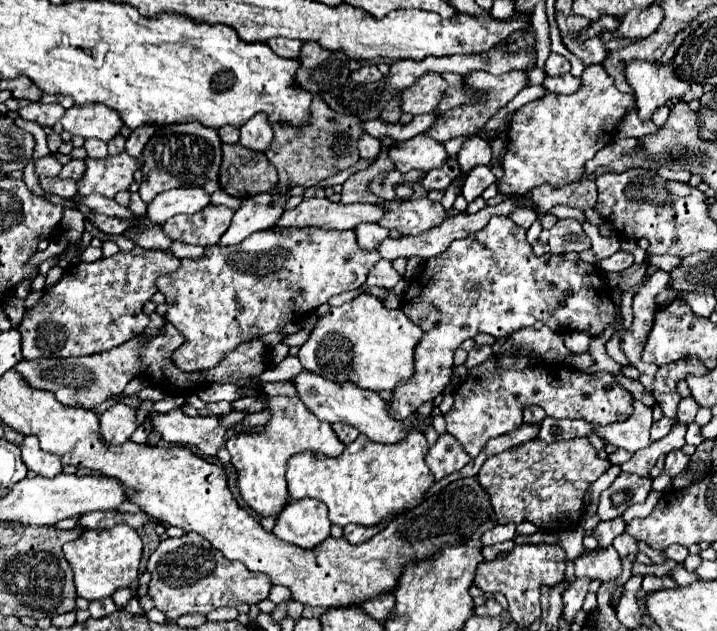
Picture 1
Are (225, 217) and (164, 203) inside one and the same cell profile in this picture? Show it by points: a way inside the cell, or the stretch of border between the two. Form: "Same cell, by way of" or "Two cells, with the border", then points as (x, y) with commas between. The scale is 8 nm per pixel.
Two cells, with the border (161, 225), (169, 220), (169, 218), (179, 214), (196, 214), (210, 203)

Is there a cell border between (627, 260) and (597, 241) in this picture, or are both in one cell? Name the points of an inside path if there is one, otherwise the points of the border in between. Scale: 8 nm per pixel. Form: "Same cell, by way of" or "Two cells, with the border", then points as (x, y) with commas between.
Two cells, with the border (598, 263), (601, 260), (608, 258), (610, 255), (615, 254), (615, 252), (618, 252), (621, 249)

